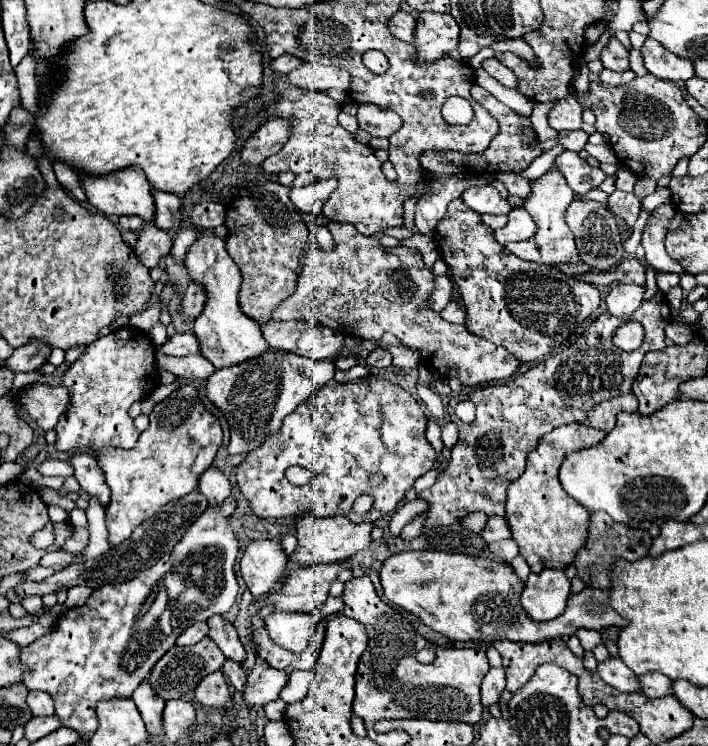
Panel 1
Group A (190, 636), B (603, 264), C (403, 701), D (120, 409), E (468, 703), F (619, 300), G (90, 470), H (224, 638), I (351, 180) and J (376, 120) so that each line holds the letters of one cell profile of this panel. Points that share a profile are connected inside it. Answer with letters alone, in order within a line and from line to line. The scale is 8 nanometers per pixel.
A
B
C E
D
F
G
H
I
J

